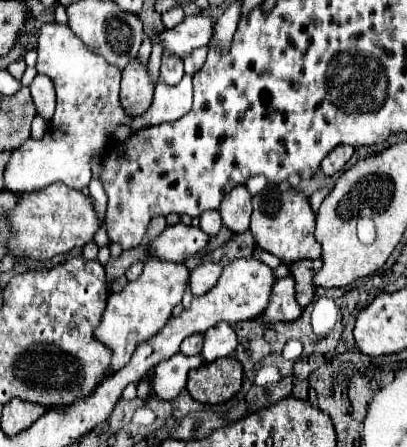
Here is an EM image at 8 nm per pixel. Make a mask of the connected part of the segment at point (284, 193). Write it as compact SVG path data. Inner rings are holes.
M271 185L252 199L253 213L250 231L257 241L257 247L279 257L283 263L295 263L303 259L319 259L321 245L315 239L315 213L311 213L309 201L303 193L297 193L289 185Z

